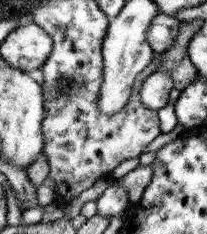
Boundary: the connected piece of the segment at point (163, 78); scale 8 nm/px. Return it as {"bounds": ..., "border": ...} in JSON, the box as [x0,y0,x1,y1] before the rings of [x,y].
{"bounds":[140,70,173,112],"border":[[[154,70],[143,81],[140,90],[141,101],[144,107],[150,111],[159,112],[169,104],[171,89],[173,89],[173,79],[167,73],[163,73],[163,71]]]}

